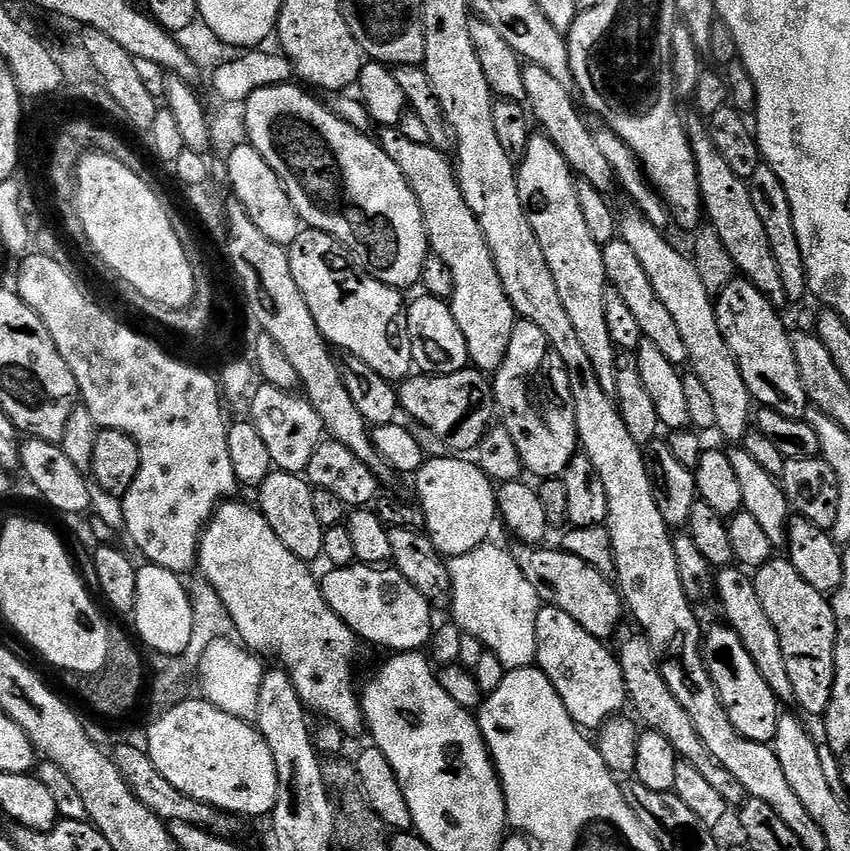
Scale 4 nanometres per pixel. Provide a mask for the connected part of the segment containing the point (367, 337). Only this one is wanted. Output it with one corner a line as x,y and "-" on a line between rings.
304,230
286,248
290,274
310,310
312,323
333,349
341,348
361,360
371,375
389,382
409,379
414,365
406,331
406,304
400,301
401,293
357,271
343,251
336,252
338,244
333,237
332,240
324,230

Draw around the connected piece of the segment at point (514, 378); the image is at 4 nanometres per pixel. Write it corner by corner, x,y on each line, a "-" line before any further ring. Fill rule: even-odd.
517,319
506,358
494,373
496,384
494,380
490,392
499,423
513,439
521,465
536,476
560,478
578,452
576,419
571,403
552,381
552,372
547,368
548,356
550,360
548,340
542,330
529,320

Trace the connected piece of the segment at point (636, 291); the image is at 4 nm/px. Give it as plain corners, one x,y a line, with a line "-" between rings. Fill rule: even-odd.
617,238
603,245
601,252
609,287
619,294
619,297
628,306
630,314
637,319
641,337
657,346
658,350
662,350
664,354
669,355
673,364
681,365
686,358
685,343
682,342
682,336
678,331
678,326
674,323
674,318
671,317
666,306
662,305
661,300
654,293
654,288
651,286
642,264
635,257
634,250
631,250
624,240

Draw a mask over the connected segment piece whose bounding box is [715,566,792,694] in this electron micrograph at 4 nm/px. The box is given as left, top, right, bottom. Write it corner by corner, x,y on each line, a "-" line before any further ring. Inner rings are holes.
729,566
719,569
716,575
716,596
720,599
720,608
724,611
727,623
738,634
742,646
746,646
746,654
758,666
758,674
764,676
764,681
772,687
777,694
791,693
790,674
786,674
786,662
778,642
778,634
772,626
770,620
762,610
762,604
758,602
755,583
748,580
739,567

